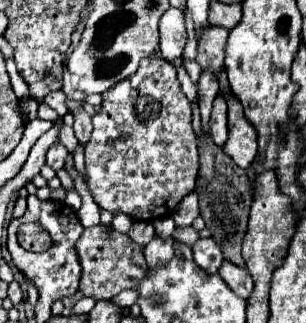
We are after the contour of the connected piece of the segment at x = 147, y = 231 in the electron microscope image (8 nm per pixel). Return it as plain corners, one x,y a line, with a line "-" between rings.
133,222
131,230
129,230
129,236
131,236
137,244
145,246
145,244
155,236
153,224
151,224
151,222

